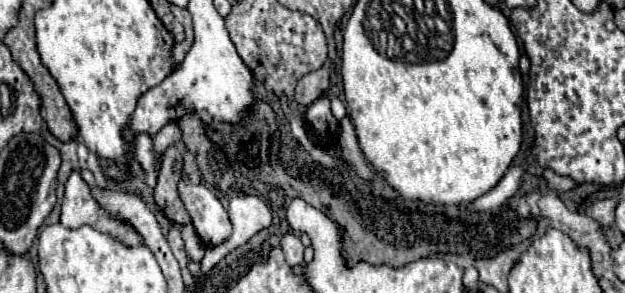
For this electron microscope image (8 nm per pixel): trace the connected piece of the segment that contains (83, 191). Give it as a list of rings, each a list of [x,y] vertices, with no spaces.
[[[75,170],[67,184],[65,184],[65,198],[61,206],[61,224],[65,228],[79,228],[83,224],[89,224],[95,230],[103,230],[111,234],[113,238],[119,238],[121,242],[127,242],[129,246],[143,244],[143,238],[131,230],[131,226],[123,226],[123,222],[111,222],[103,210],[99,210],[99,204],[95,198],[91,198],[91,190],[87,190],[87,184]]]

